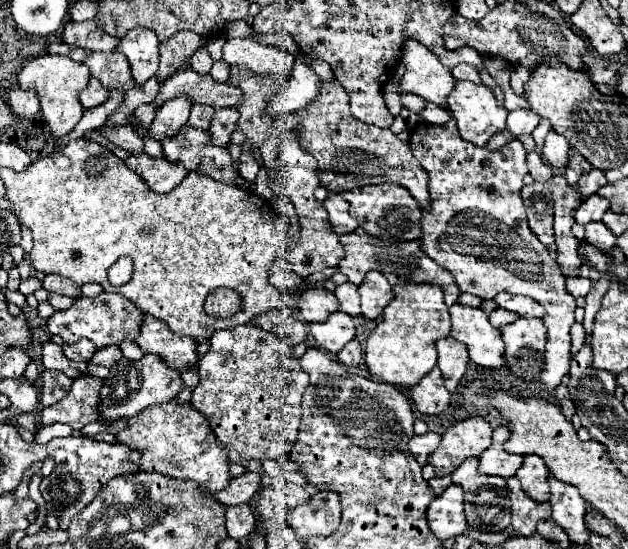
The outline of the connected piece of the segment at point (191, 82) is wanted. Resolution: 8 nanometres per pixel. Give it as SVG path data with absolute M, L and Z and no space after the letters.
M191 68L175 72L169 80L165 80L153 100L157 108L161 108L167 100L187 96L191 104L205 104L211 108L227 108L227 106L237 106L241 100L241 90L237 86L231 88L231 84L217 84L213 78L199 76Z

